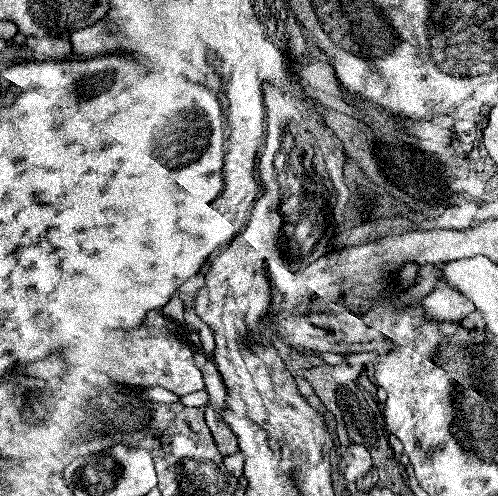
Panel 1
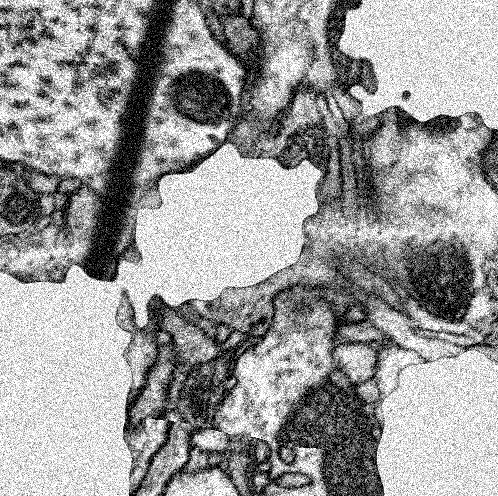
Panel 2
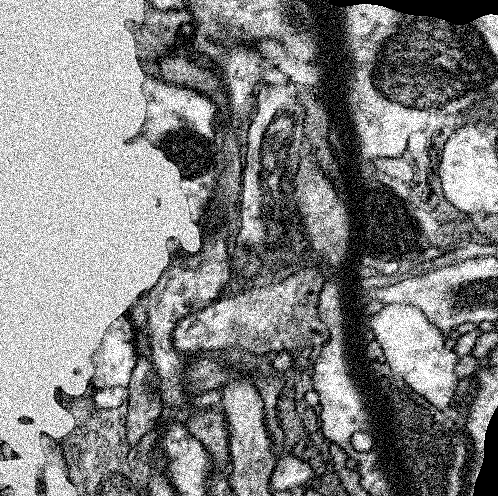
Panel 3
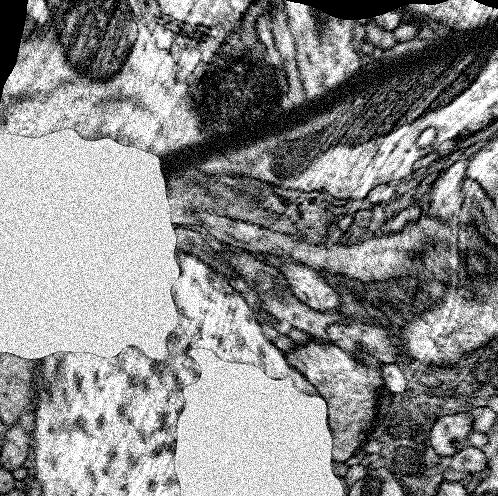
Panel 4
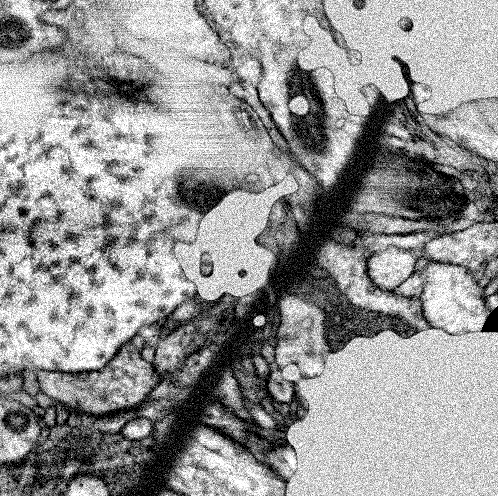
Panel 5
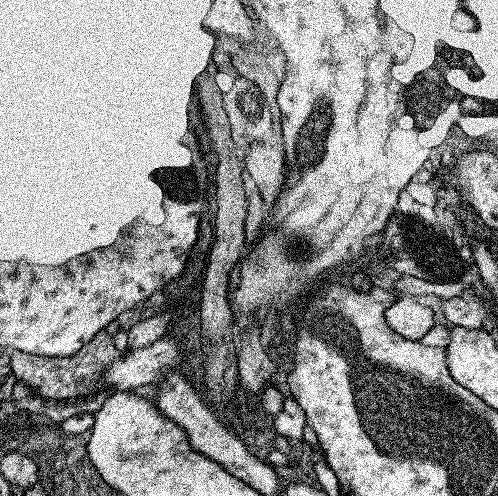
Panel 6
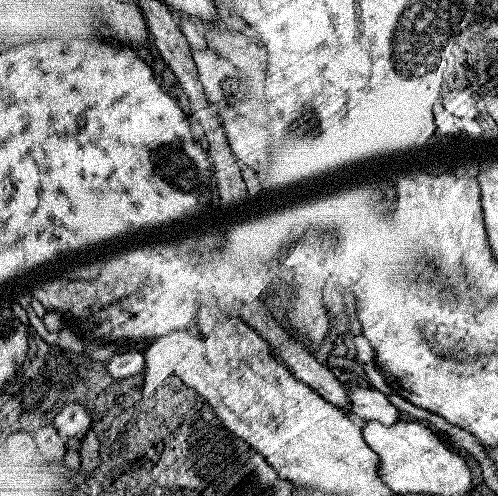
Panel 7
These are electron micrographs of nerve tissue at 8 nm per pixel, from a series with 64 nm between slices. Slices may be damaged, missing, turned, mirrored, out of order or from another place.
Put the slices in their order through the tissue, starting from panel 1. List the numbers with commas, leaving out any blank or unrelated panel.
1, 2, 3, 4, 5, 6, 7

